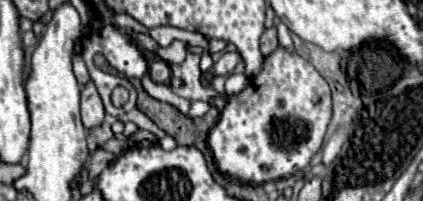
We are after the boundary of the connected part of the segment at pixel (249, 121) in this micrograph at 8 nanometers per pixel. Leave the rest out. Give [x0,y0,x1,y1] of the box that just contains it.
[208,46,332,184]

